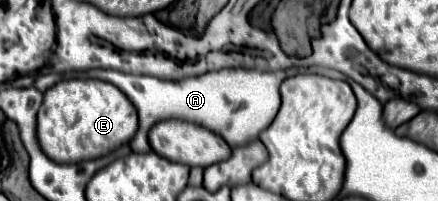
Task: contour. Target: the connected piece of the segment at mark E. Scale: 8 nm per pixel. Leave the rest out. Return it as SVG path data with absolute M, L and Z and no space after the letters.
M64 79L44 93L36 119L40 149L56 163L80 163L102 157L128 143L138 129L138 115L130 99L116 85L98 79Z

